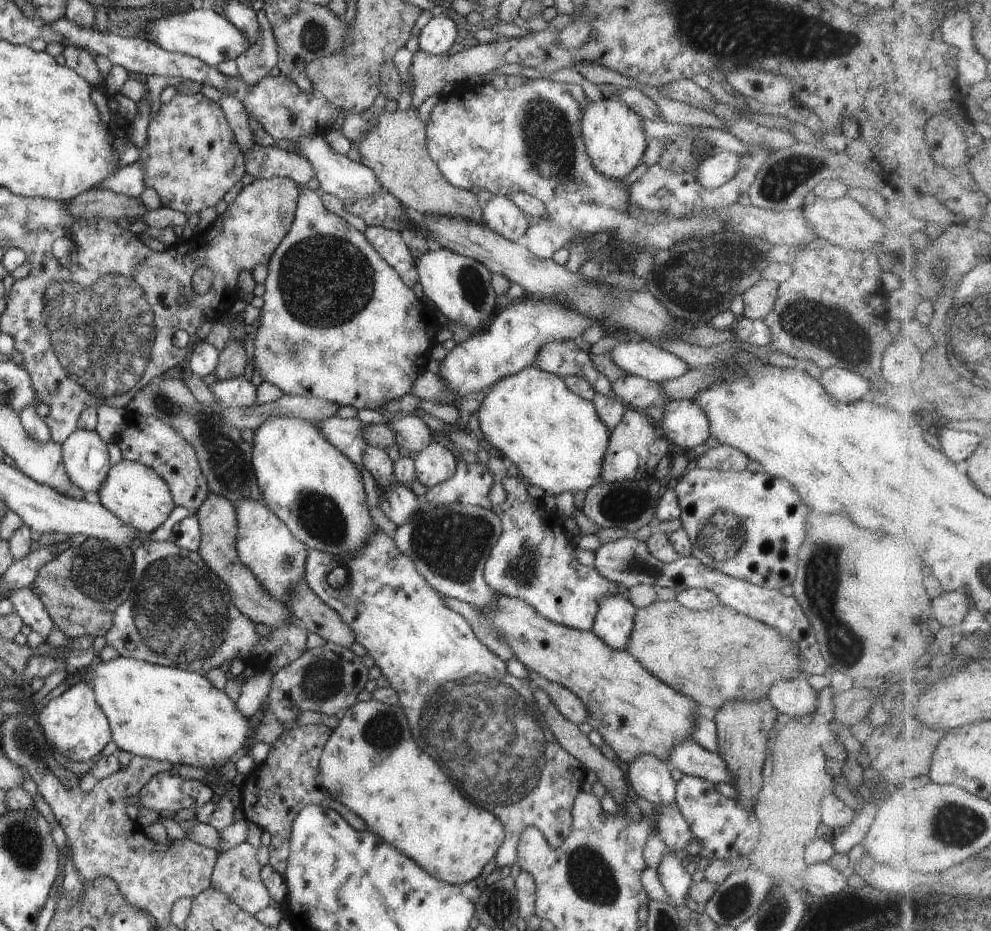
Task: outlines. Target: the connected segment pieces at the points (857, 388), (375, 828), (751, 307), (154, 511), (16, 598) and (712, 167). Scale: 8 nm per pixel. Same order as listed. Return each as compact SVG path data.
M836 367L823 370L818 382L831 398L841 403L861 401L874 387L873 383L855 372Z
M370 699L349 706L323 746L319 779L341 809L347 806L353 810L365 822L369 832L405 854L429 876L447 884L463 884L479 876L505 838L503 824L495 814L479 808L465 796L453 796L451 780L411 740L403 708L398 703L383 704Z
M759 280L742 293L743 315L751 320L763 320L773 308L778 284L769 280Z
M124 459L109 468L97 494L98 504L109 510L121 524L144 533L159 528L175 507L165 482L150 467Z
M28 586L11 590L6 598L9 598L11 604L15 606L15 613L19 616L19 619L31 631L41 636L44 641L47 640L50 632L56 629L53 620L49 618L45 608L37 600L37 596L29 590Z
M717 150L715 154L703 159L697 165L696 182L703 188L716 188L731 180L737 168L739 168L739 155L727 150Z

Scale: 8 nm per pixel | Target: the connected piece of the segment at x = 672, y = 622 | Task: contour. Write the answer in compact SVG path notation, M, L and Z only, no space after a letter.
M671 600L668 602L653 602L652 604L647 604L647 606L640 607L634 613L634 618L631 624L631 632L629 632L629 638L625 642L624 649L646 672L649 672L651 676L660 681L662 684L673 688L676 692L681 692L685 694L687 698L693 698L697 704L701 706L707 706L709 708L714 708L717 710L723 702L727 700L745 700L745 702L753 702L757 698L763 698L767 695L767 690L773 682L777 680L790 680L791 678L798 679L800 674L798 670L801 669L801 661L799 660L799 654L797 654L797 646L787 635L779 633L772 627L768 627L761 622L752 620L731 608L724 605L713 606L713 609L703 610L703 611L693 611L688 610L678 604L676 600Z

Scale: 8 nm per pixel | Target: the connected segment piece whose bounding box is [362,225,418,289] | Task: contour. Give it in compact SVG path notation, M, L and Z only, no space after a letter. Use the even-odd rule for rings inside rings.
M373 225L367 226L362 234L373 250L397 272L407 288L411 289L418 282L415 259L411 258L400 232Z

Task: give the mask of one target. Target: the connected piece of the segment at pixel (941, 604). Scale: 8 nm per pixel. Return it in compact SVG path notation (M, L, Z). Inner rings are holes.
M943 590L932 599L932 608L935 625L953 629L963 624L972 606L963 592Z

